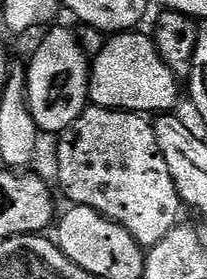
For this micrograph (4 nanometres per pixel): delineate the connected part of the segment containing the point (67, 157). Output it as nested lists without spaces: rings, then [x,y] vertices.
[[[88,107],[65,132],[58,134],[57,141],[59,185],[71,205],[93,207],[93,211],[125,227],[144,247],[161,243],[180,224],[177,187],[173,187],[169,163],[165,163],[157,147],[155,126],[146,116]]]

